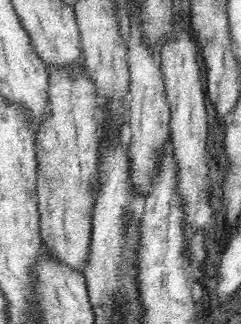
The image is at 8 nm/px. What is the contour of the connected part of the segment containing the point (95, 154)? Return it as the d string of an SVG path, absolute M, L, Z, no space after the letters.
M80 54L80 60L78 64L70 64L70 66L52 66L47 68L48 70L48 101L50 101L51 116L48 116L42 124L40 124L39 130L36 132L36 158L37 158L37 209L40 215L40 231L41 231L41 243L44 250L47 250L51 256L59 259L59 262L64 262L67 266L70 266L73 270L83 274L86 264L88 264L88 256L90 256L90 244L92 244L92 226L91 219L93 206L95 204L95 197L93 196L93 184L91 183L96 178L97 166L99 162L99 118L102 112L99 110L99 94L97 94L94 83L89 79L87 70L85 70L85 64L83 64L83 54Z

